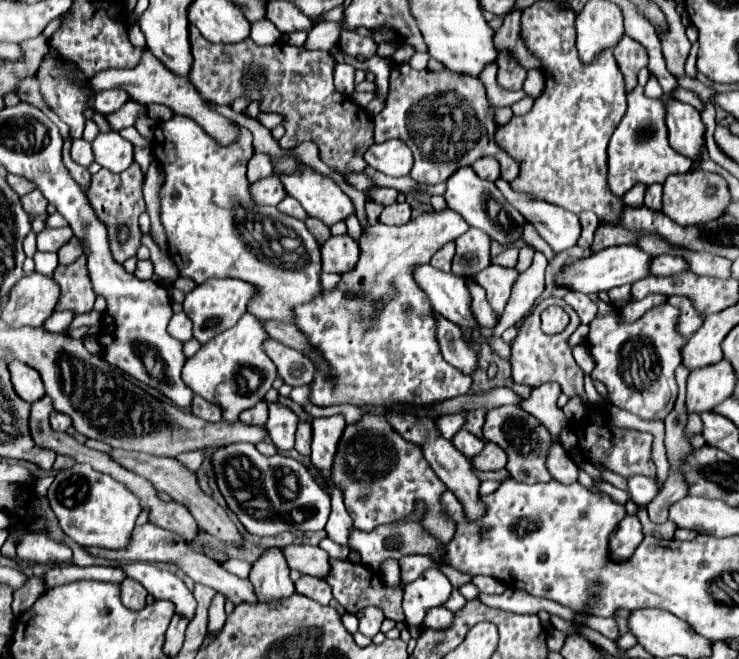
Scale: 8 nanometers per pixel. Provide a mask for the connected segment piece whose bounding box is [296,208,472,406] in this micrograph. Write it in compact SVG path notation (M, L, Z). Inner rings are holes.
M450 208L442 212L422 212L404 226L368 226L358 240L360 262L356 264L356 268L342 276L342 282L336 290L324 292L324 296L320 296L320 300L312 300L312 304L296 306L296 326L312 340L312 346L316 346L324 354L324 358L332 364L332 372L336 374L336 380L328 380L322 372L316 370L310 394L312 404L378 406L390 402L410 402L416 406L426 406L446 398L456 398L470 390L472 378L444 360L436 342L436 322L432 318L430 300L412 278L412 268L416 264L426 264L436 250L462 236L468 228L468 222Z

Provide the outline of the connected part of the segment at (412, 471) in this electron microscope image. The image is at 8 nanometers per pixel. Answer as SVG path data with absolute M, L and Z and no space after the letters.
M364 414L356 424L348 424L338 442L332 464L332 482L344 494L344 504L360 530L372 530L380 524L404 520L414 512L416 502L424 502L426 514L422 526L440 544L448 544L454 536L452 520L444 520L440 512L440 494L446 490L444 482L432 472L422 456L420 446L404 440L384 416Z

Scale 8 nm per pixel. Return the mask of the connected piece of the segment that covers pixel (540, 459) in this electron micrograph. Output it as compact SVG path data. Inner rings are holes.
M500 406L486 414L484 420L484 438L488 442L498 444L508 454L506 470L514 480L520 480L524 484L536 484L536 482L548 482L552 476L548 474L544 466L544 454L548 450L548 444L552 442L550 432L524 408L520 406Z

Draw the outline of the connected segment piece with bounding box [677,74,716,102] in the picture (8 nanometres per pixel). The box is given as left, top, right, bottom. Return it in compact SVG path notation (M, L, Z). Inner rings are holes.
M687 74L677 78L677 80L680 86L695 92L703 102L706 101L707 97L710 99L716 93L713 88L705 86L700 81L691 78Z

